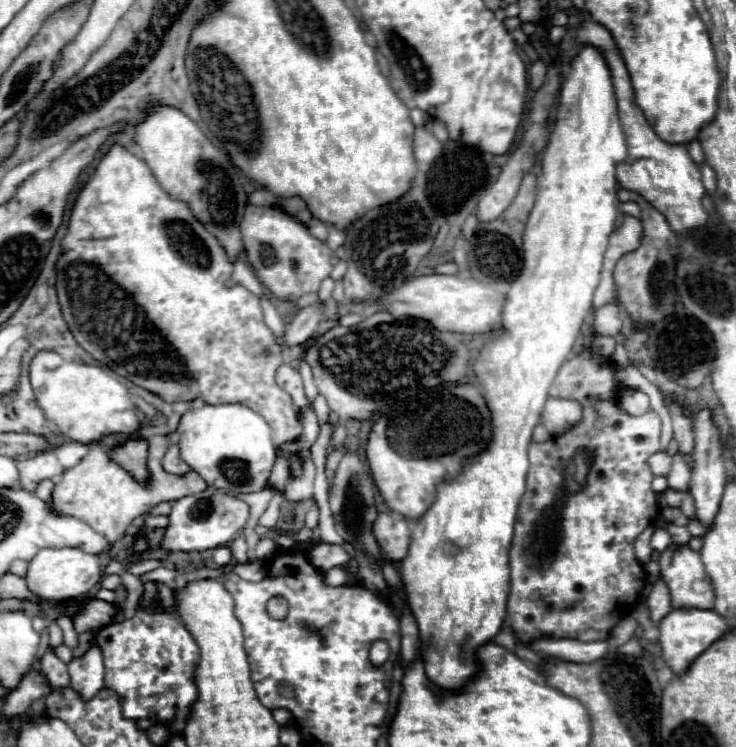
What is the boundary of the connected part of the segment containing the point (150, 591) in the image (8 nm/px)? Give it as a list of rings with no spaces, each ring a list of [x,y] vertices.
[[[147,582],[145,594],[139,600],[139,608],[155,608],[157,612],[163,612],[163,606],[159,602],[161,602],[161,596],[157,590],[157,582]]]

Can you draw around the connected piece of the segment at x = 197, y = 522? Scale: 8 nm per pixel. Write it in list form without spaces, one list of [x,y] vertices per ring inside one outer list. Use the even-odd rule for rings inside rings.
[[[207,488],[199,494],[189,494],[173,502],[173,510],[169,514],[169,526],[165,528],[165,536],[161,540],[161,550],[193,552],[193,550],[211,550],[227,546],[235,538],[235,532],[247,524],[247,518],[249,518],[249,506],[237,496],[223,494],[215,488]]]

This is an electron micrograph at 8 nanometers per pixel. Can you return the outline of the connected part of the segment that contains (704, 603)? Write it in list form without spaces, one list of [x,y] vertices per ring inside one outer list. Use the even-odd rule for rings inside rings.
[[[671,544],[657,562],[671,590],[673,608],[713,608],[715,594],[699,552],[687,544]]]

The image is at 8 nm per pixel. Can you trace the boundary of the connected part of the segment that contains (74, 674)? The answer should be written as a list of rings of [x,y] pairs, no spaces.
[[[91,644],[85,656],[73,658],[69,662],[69,676],[71,676],[69,686],[79,694],[79,698],[91,700],[103,688],[103,676],[105,676],[105,666],[99,646]]]

